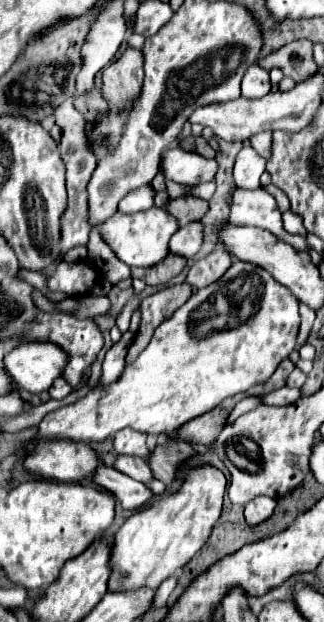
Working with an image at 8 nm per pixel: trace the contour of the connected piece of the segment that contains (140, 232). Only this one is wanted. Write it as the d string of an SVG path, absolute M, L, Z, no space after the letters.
M152 207L148 211L132 213L132 215L124 215L116 211L108 221L100 225L100 235L102 241L110 245L110 249L116 253L116 257L122 263L130 267L152 267L168 255L168 241L176 229L178 223L172 215L168 215L160 207Z

